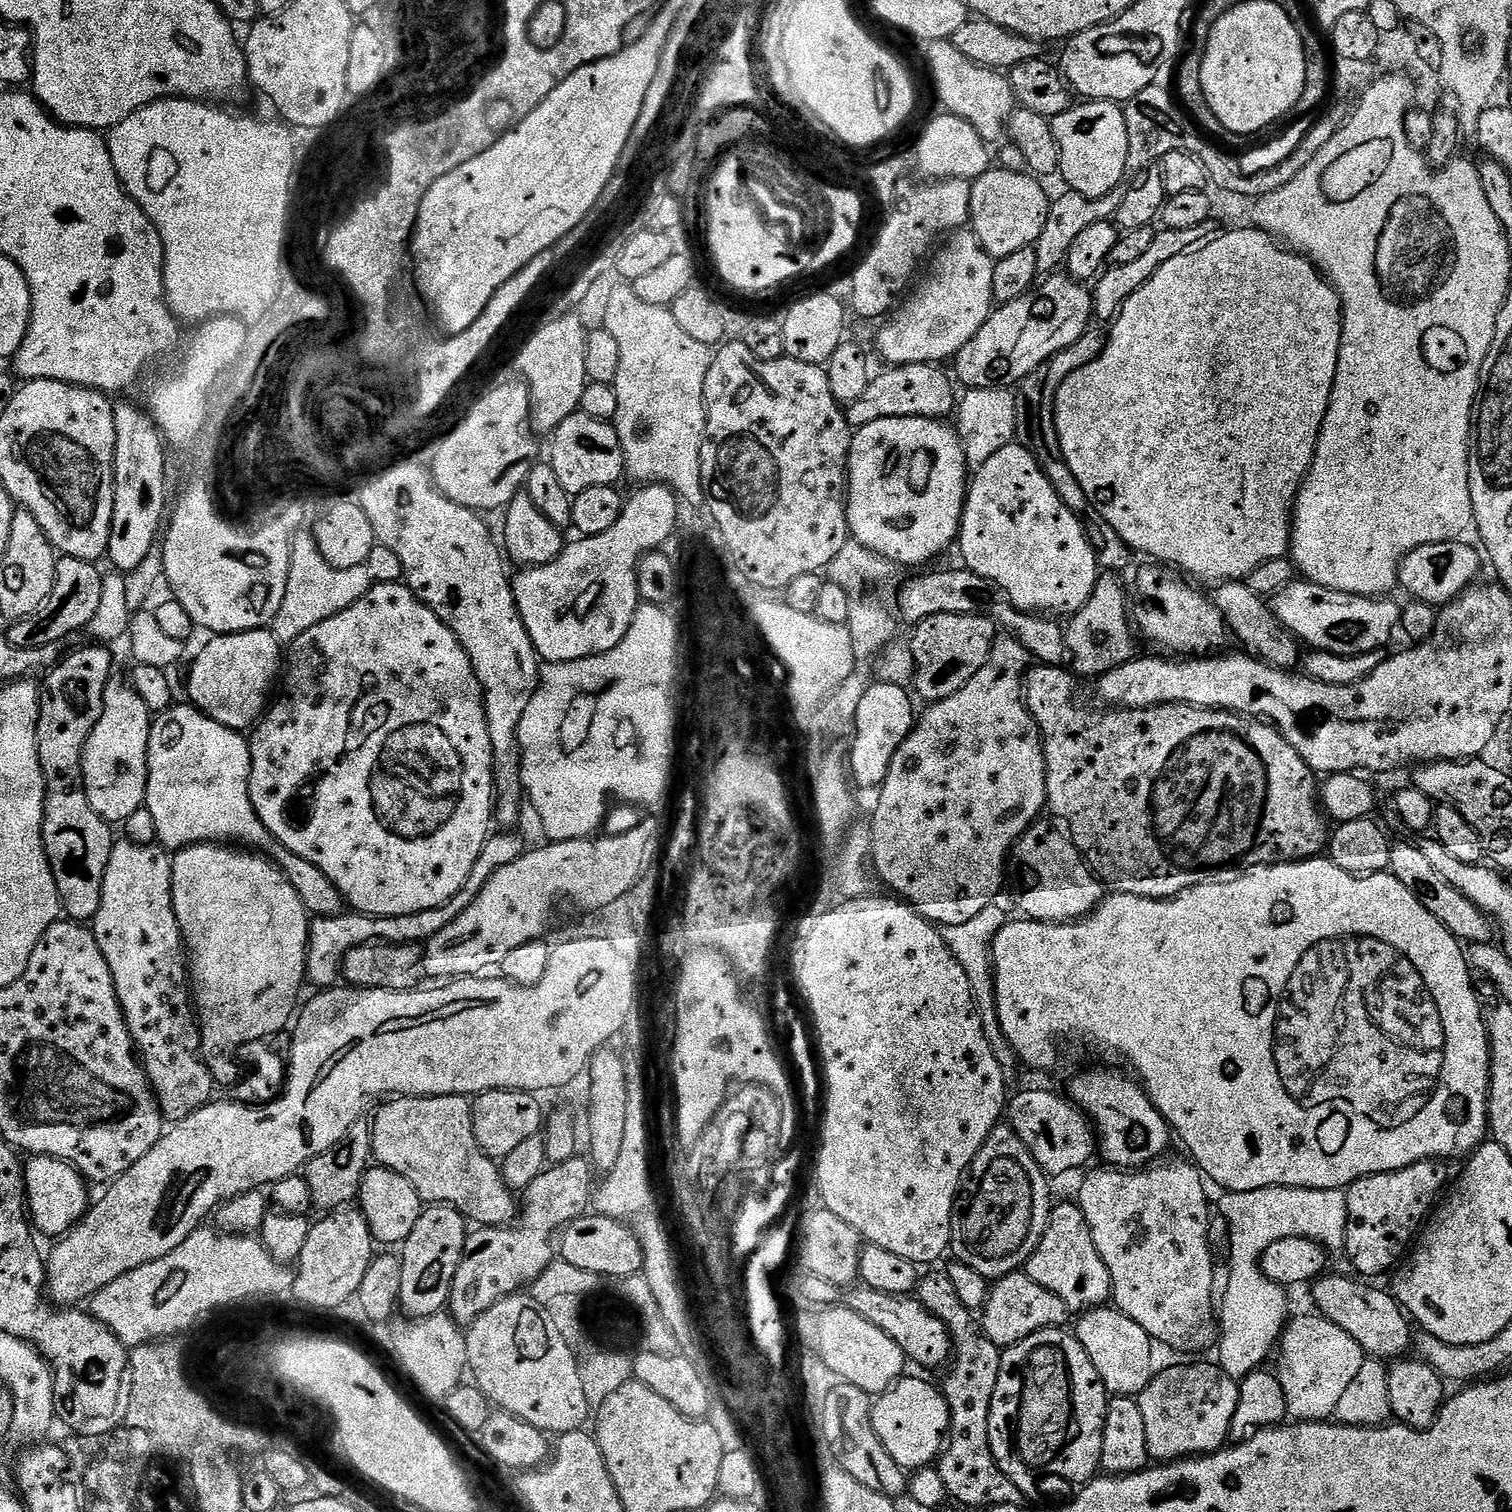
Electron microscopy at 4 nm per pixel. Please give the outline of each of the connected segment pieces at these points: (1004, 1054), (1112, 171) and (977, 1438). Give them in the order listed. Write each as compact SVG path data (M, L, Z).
M993 904L982 910L982 913L978 914L977 917L970 918L969 922L962 923L961 926L942 926L940 928L940 936L946 942L946 946L950 952L954 954L954 958L958 960L958 964L962 966L962 970L965 971L967 978L970 979L971 990L976 998L976 1008L979 1010L980 1017L982 1018L982 1026L986 1033L987 1041L990 1042L991 1049L994 1050L994 1056L998 1059L999 1064L1003 1066L1006 1072L1010 1072L1014 1066L1017 1067L1018 1061L1016 1052L1010 1046L1009 1040L1006 1038L1004 1032L1002 1032L997 1012L996 985L992 970L993 942L1007 923L1008 917L1006 917L1005 912L998 904Z
M1111 100L1080 102L1062 114L1051 117L1050 123L1060 151L1059 175L1064 176L1068 183L1065 185L1071 191L1097 200L1117 191L1125 183L1129 175L1126 158L1130 138L1126 134L1124 110L1119 103Z
M947 1274L925 1275L918 1285L918 1299L948 1327L954 1345L954 1359L947 1369L948 1377L942 1383L943 1396L950 1406L952 1426L946 1440L947 1452L938 1460L938 1471L949 1497L964 1508L991 1510L994 1506L1023 1505L1026 1498L1022 1490L1018 1490L1018 1486L1014 1486L1014 1482L1002 1474L992 1457L988 1437L990 1406L994 1386L998 1386L1001 1348L986 1339L977 1317L969 1308L962 1306L962 1298L958 1298Z

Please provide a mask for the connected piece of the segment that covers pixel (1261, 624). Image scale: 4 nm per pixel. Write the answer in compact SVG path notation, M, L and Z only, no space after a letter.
M1223 581L1212 593L1212 601L1215 607L1222 613L1225 625L1229 631L1245 645L1245 651L1264 660L1273 667L1285 670L1295 669L1302 658L1302 652L1297 641L1287 635L1282 636L1283 631L1279 621L1273 614L1271 607L1258 595L1254 594L1243 581Z

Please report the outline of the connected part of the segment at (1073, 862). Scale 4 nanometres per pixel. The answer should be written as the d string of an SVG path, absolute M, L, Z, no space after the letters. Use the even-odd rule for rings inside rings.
M1037 822L1027 828L1014 845L1010 884L1016 887L1016 904L1027 919L1041 920L1044 924L1071 924L1073 920L1083 920L1106 895L1100 877L1088 867L1071 839L1060 832Z

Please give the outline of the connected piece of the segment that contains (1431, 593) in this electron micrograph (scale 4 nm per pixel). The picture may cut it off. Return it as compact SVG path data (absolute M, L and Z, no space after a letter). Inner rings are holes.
M1449 542L1447 544L1427 544L1418 546L1400 564L1398 584L1409 592L1413 601L1433 606L1443 606L1452 603L1460 597L1460 593L1468 591L1477 583L1480 572L1481 553L1464 542Z

